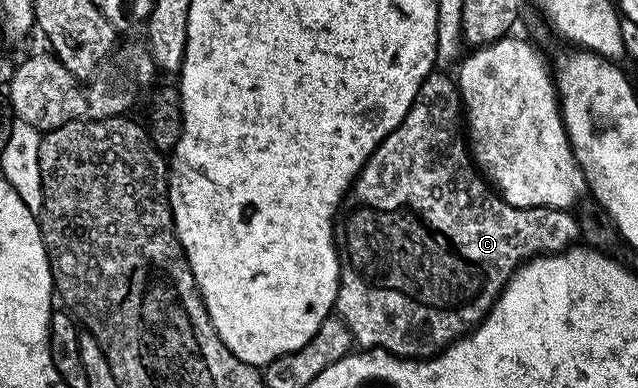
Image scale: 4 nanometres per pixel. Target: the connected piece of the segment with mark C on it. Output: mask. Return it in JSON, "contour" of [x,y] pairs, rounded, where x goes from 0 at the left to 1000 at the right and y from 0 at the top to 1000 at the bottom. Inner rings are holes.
{"contour":[[[682,180],[665,201],[639,294],[633,294],[621,335],[607,345],[596,366],[592,384],[574,410],[574,425],[550,474],[542,513],[536,518],[534,544],[527,559],[524,626],[530,644],[530,755],[524,804],[530,822],[538,825],[545,840],[550,879],[567,902],[599,897],[614,918],[632,923],[685,918],[699,889],[710,887],[718,869],[748,845],[749,832],[762,817],[768,791],[793,740],[793,724],[799,719],[806,693],[820,678],[818,598],[843,598],[848,588],[864,588],[868,598],[897,598],[897,603],[906,598],[906,570],[892,544],[804,536],[757,461],[751,436],[740,420],[740,405],[734,389],[734,361],[726,348],[727,281],[718,242],[718,219],[707,198],[704,206],[699,193],[697,183]]]}

